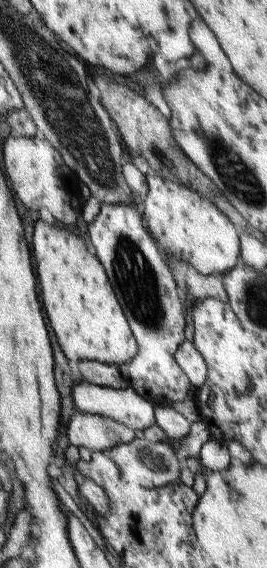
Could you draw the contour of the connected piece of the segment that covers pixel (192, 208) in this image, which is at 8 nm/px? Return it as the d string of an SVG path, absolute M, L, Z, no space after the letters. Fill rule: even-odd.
M149 173L146 176L148 193L141 206L144 207L144 217L147 229L158 243L161 253L183 260L196 267L201 273L210 276L215 273L227 273L232 270L242 257L242 245L240 242L241 231L234 221L227 217L211 200L203 197L199 192L184 186L182 183L165 178L159 173Z

